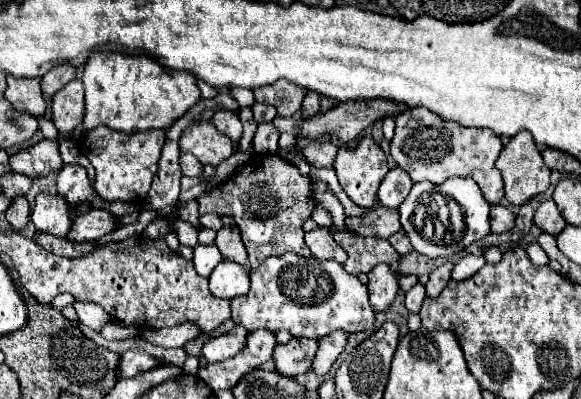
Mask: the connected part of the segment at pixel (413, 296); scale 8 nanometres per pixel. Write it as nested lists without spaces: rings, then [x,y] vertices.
[[[415,284],[415,286],[407,292],[407,298],[405,298],[407,310],[409,310],[409,312],[419,312],[423,300],[425,300],[425,288],[423,288],[421,284]]]

